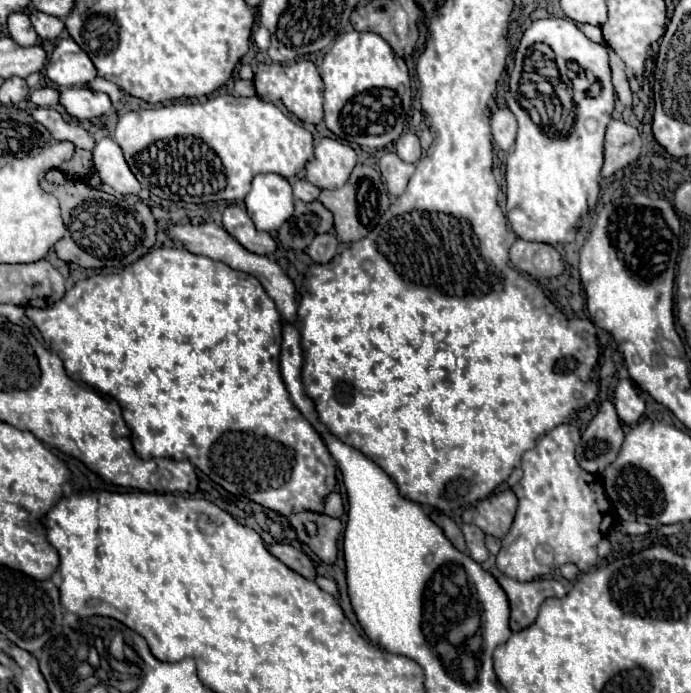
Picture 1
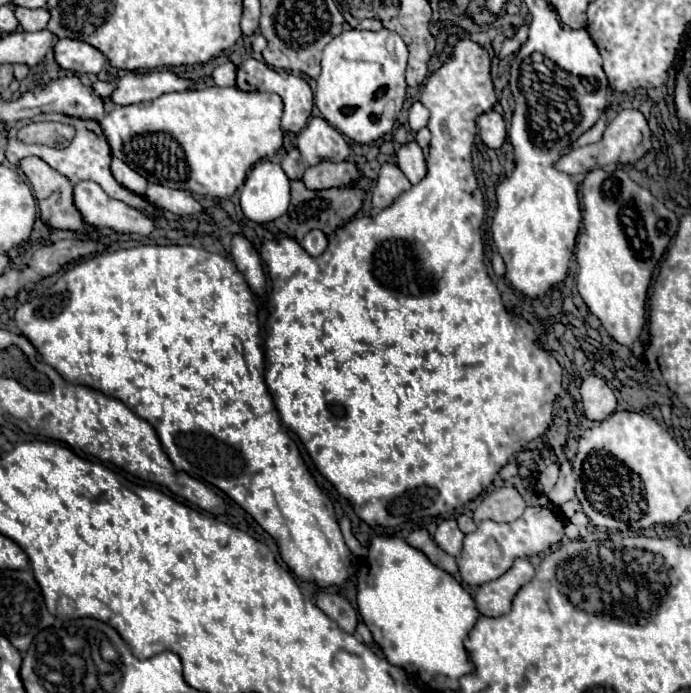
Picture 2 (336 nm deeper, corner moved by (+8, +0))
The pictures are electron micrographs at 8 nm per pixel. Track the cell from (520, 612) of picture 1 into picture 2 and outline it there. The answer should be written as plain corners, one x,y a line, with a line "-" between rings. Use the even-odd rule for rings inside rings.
516,559
514,565
498,579
480,585
474,595
474,603
480,615
498,617
510,611
510,603
518,589
526,585
534,577
534,567
528,559

